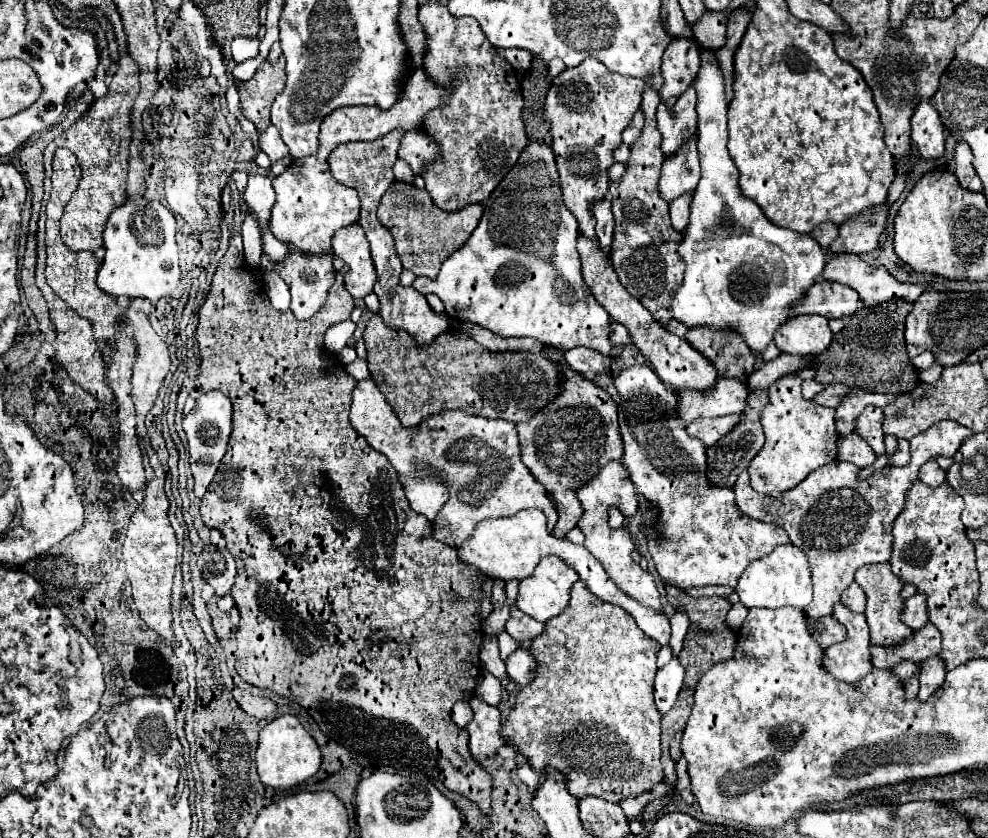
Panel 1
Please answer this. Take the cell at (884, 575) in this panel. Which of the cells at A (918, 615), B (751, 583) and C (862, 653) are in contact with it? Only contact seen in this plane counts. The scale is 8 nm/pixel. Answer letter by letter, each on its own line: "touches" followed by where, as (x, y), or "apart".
A: touches (901, 618)
B: apart
C: touches (868, 629)

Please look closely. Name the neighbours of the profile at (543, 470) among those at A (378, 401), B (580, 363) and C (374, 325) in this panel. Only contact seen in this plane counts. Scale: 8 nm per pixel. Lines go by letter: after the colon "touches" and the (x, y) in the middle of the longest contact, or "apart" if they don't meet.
A: touches (524, 463)
B: touches (575, 371)
C: touches (550, 401)

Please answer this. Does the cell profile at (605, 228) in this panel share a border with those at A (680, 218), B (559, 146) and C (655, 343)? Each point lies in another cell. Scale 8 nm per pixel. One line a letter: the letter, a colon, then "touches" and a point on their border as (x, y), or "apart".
A: apart
B: touches (595, 216)
C: touches (601, 246)

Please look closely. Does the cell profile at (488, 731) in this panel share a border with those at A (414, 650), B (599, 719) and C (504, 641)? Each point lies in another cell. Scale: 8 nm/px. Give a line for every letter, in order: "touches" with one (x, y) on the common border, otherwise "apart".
A: touches (467, 733)
B: touches (501, 734)
C: apart

